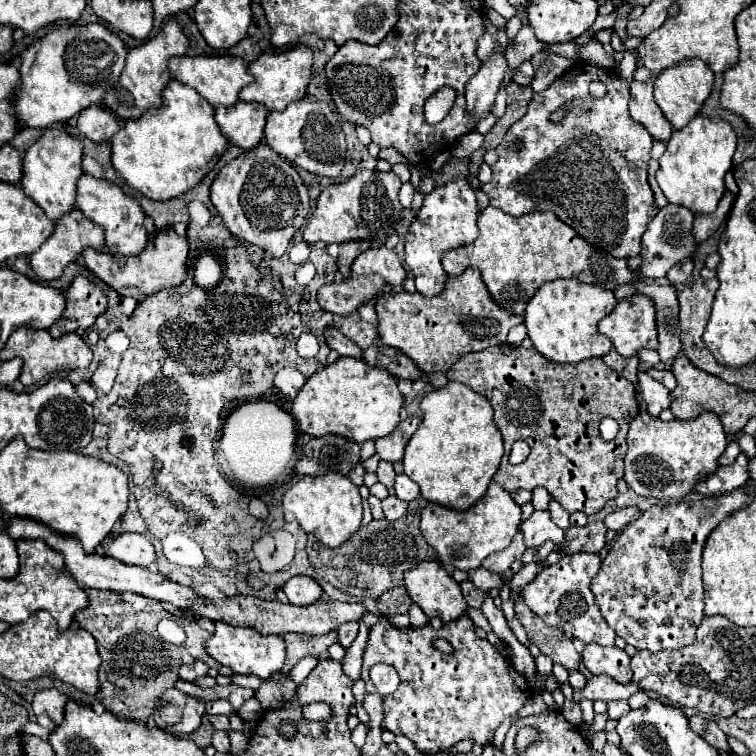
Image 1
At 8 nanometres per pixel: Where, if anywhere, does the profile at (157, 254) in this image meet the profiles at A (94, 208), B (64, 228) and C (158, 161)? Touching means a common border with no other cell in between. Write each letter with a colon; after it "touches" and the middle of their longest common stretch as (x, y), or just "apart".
A: touches (129, 255)
B: touches (93, 249)
C: apart

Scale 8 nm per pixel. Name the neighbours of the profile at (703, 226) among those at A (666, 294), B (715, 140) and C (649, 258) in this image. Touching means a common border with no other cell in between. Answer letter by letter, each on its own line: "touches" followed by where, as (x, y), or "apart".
A: apart
B: touches (715, 208)
C: touches (692, 233)

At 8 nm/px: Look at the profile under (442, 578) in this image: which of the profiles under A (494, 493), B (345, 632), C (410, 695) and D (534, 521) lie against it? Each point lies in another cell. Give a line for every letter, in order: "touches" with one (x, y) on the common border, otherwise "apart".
A: touches (442, 564)
B: apart
C: touches (454, 619)
D: apart

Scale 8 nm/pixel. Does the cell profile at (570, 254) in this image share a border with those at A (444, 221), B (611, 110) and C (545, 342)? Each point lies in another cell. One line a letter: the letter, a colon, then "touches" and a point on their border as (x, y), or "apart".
A: touches (460, 246)
B: touches (544, 211)
C: touches (565, 278)

